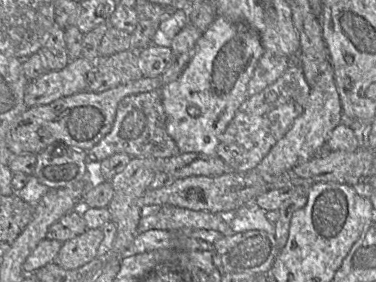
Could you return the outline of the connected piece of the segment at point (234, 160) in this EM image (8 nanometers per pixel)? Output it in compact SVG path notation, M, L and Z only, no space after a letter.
M292 62L274 83L247 97L239 106L220 137L216 155L232 171L245 172L256 168L271 148L287 133L294 120L303 113L309 93L310 86L301 65Z

